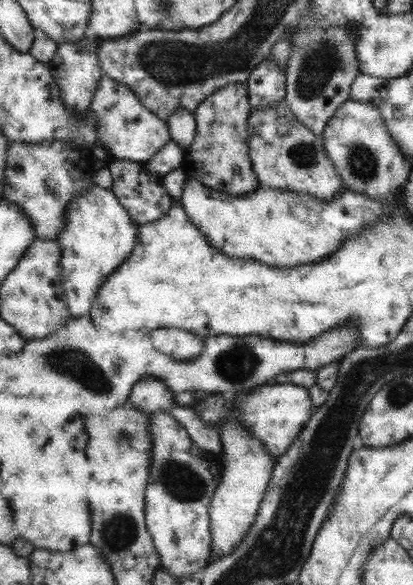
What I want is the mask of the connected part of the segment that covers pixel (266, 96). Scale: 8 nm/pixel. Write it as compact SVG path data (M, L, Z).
M265 58L253 69L245 84L249 94L250 112L284 102L286 97L285 72L272 58Z

